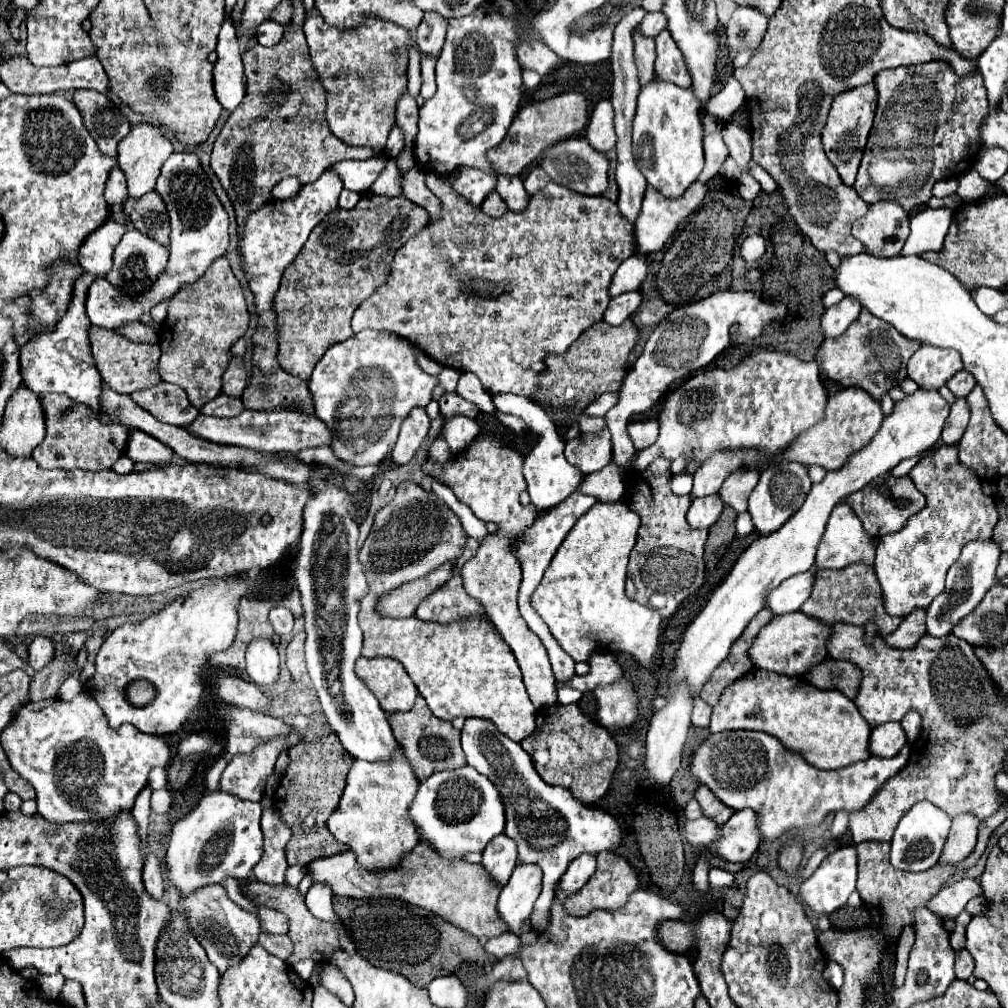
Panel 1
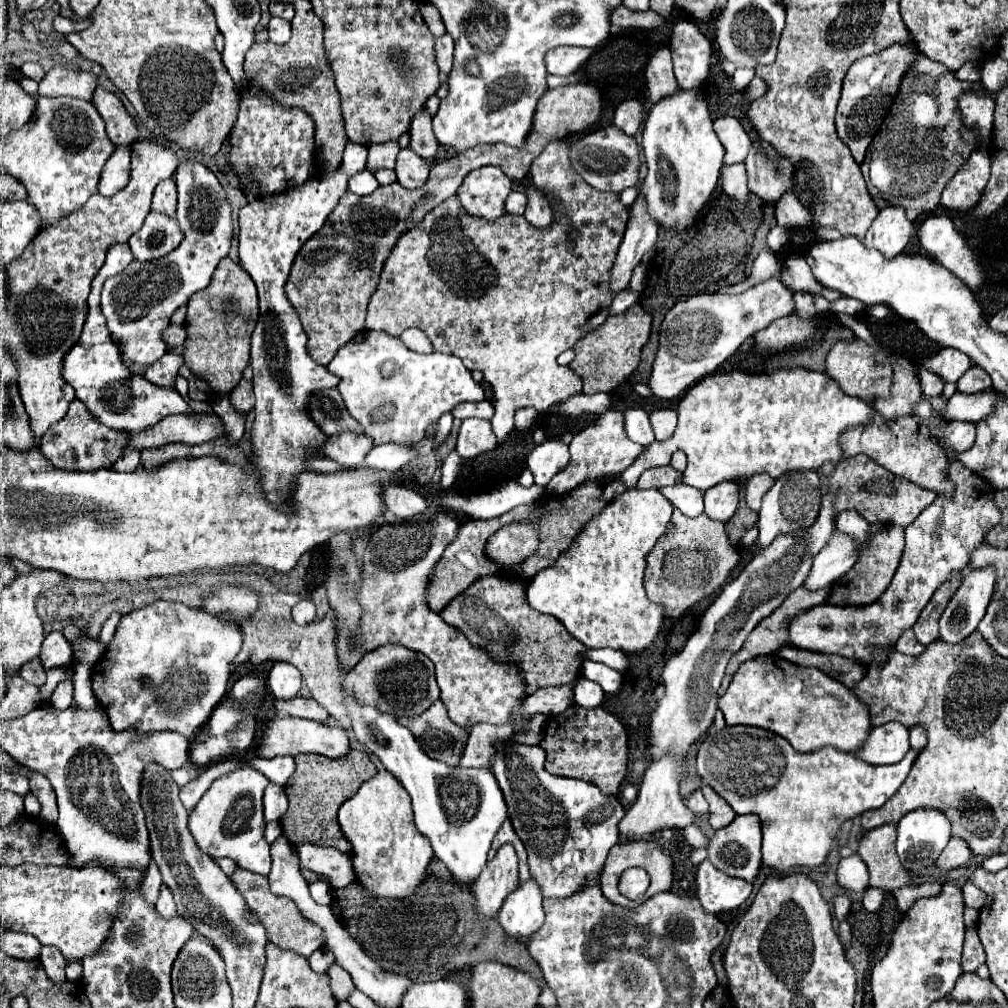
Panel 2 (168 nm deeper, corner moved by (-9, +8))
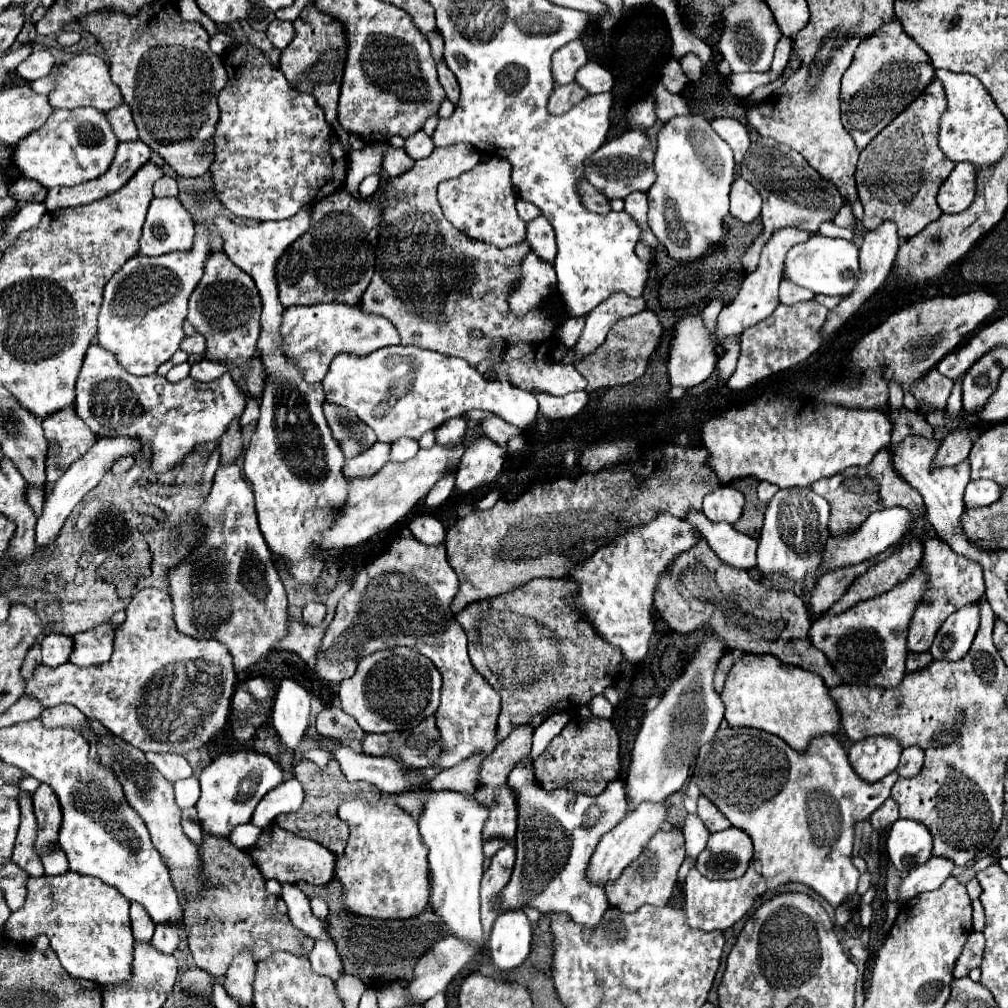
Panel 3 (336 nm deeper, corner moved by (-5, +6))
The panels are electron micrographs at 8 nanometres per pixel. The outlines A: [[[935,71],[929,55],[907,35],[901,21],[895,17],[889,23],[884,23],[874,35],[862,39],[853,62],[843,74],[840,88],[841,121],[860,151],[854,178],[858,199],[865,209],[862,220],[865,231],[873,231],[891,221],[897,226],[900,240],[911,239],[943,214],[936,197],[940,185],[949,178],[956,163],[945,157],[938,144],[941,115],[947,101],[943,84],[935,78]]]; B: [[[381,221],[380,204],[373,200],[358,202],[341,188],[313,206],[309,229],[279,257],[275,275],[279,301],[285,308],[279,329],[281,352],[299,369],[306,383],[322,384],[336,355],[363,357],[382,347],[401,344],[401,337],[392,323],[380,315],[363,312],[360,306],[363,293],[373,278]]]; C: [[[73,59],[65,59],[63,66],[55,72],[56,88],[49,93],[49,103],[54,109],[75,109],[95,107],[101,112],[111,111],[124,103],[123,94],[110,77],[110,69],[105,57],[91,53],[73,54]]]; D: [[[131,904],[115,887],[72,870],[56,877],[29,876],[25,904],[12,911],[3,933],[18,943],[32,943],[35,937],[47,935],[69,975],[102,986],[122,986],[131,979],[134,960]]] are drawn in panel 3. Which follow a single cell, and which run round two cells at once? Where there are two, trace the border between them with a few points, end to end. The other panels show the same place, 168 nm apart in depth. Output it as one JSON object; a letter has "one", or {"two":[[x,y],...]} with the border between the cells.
{"A":{"two":[[934,77],[928,87],[897,114],[860,152]]},"B":{"two":[[359,305],[343,302],[322,302],[310,305],[293,305],[285,308]]},"C":"one","D":"one"}

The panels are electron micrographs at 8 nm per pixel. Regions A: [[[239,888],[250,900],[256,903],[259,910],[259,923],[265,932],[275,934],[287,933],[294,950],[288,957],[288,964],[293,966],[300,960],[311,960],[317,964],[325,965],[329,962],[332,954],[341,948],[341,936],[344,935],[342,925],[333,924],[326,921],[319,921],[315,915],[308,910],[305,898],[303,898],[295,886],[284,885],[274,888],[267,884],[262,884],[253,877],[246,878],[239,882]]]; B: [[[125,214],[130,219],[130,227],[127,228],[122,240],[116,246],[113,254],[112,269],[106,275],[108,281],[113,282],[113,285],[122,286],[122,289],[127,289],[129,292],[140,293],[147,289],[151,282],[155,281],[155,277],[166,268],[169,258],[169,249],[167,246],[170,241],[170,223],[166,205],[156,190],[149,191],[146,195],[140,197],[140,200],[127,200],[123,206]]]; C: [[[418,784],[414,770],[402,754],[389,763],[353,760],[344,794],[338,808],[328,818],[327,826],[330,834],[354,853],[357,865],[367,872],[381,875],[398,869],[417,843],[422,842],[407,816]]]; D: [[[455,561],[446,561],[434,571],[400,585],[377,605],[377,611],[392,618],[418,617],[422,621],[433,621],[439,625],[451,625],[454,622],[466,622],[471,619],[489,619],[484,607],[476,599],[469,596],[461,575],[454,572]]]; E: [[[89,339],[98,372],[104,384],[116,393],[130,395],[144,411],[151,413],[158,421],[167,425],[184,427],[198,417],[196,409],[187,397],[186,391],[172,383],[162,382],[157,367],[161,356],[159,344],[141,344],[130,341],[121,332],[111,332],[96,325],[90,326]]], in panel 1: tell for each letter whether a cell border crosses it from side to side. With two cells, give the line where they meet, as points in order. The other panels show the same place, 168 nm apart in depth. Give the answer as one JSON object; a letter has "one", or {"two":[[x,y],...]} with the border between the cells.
{"A":{"two":[[256,905],[260,904],[281,912],[286,918],[286,932]]},"B":{"two":[[130,227],[142,231],[166,247]]},"C":"one","D":{"two":[[454,573],[416,608],[415,615]]},"E":{"two":[[161,382],[145,388],[139,388],[130,395]]}}

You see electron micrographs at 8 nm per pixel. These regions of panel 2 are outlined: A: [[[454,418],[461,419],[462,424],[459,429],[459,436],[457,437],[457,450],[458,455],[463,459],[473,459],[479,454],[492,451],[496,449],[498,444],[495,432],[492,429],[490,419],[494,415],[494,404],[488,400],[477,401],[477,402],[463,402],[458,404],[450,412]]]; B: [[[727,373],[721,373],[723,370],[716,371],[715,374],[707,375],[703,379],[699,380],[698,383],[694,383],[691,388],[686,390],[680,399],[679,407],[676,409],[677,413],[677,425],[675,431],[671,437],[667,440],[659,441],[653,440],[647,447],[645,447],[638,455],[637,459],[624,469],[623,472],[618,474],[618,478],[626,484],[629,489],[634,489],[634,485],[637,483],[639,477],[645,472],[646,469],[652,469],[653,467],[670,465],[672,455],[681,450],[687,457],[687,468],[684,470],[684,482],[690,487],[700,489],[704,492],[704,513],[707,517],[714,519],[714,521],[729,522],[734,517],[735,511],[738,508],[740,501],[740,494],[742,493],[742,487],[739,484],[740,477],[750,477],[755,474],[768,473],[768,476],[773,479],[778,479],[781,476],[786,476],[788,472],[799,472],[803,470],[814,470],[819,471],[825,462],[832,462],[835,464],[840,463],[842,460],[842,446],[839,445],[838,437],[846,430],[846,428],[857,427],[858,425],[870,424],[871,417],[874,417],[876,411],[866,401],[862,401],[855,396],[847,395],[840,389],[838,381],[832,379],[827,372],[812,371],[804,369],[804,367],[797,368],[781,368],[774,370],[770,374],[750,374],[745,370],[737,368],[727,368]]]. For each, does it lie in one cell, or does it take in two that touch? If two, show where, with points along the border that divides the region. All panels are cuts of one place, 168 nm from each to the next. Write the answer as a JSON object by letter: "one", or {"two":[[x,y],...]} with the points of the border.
{"A":{"two":[[462,420],[468,417],[480,417],[489,420]]},"B":{"two":[[738,482],[729,479],[722,480],[703,491]]}}

